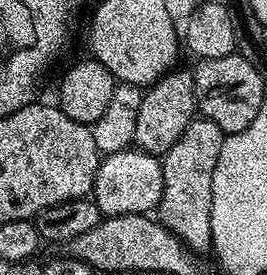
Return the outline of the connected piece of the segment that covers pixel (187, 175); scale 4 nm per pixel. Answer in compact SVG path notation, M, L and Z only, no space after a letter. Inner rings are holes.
M194 119L186 131L182 131L178 143L162 157L164 190L158 206L158 220L197 255L212 249L212 184L225 136L212 121Z

